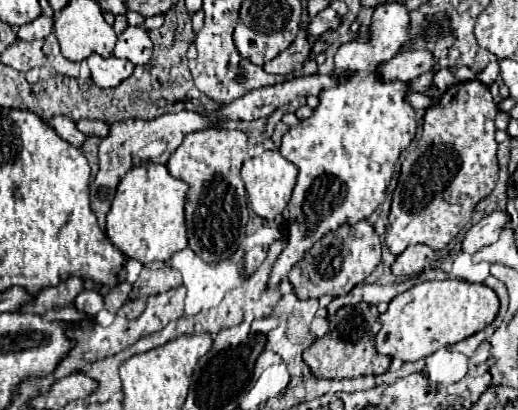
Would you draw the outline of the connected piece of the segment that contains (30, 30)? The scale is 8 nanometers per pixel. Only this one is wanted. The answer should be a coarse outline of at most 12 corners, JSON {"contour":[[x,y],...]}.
{"contour":[[38,16],[20,26],[20,40],[44,40],[52,32],[52,18]]}

